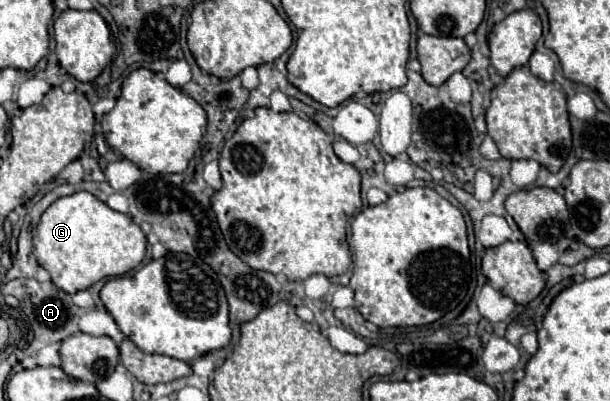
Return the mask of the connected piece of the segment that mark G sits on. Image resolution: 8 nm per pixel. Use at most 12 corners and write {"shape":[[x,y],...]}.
{"shape":[[88,191],[42,215],[34,255],[70,295],[142,263],[130,215]]}

